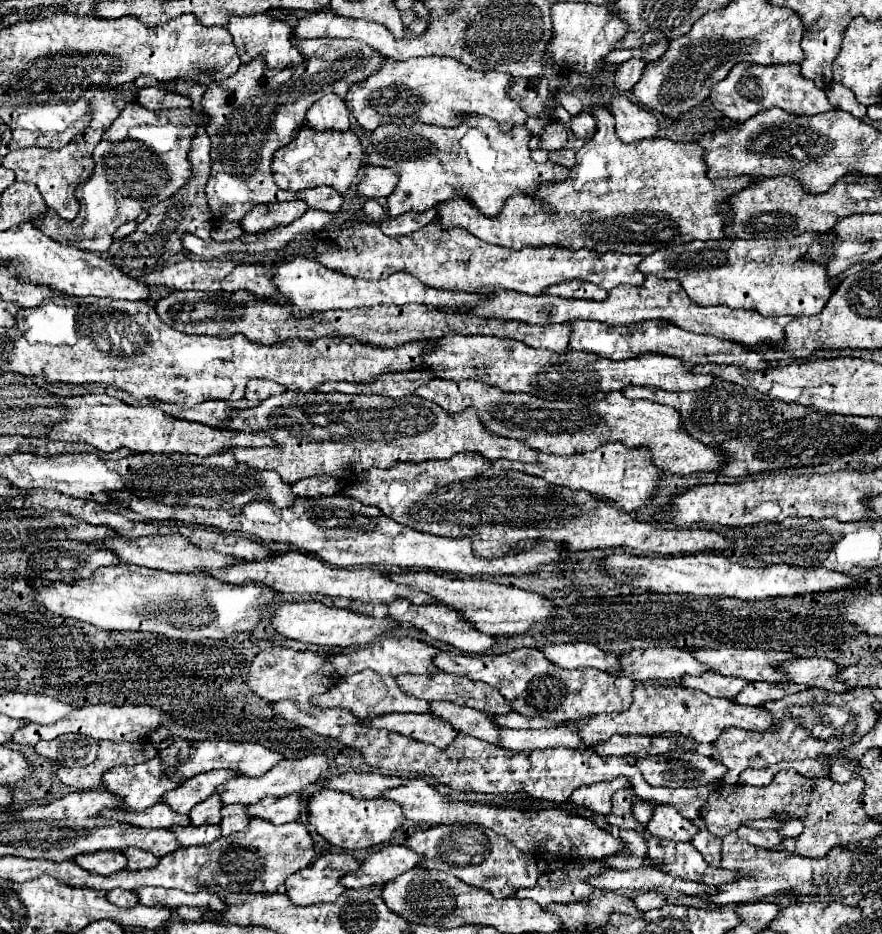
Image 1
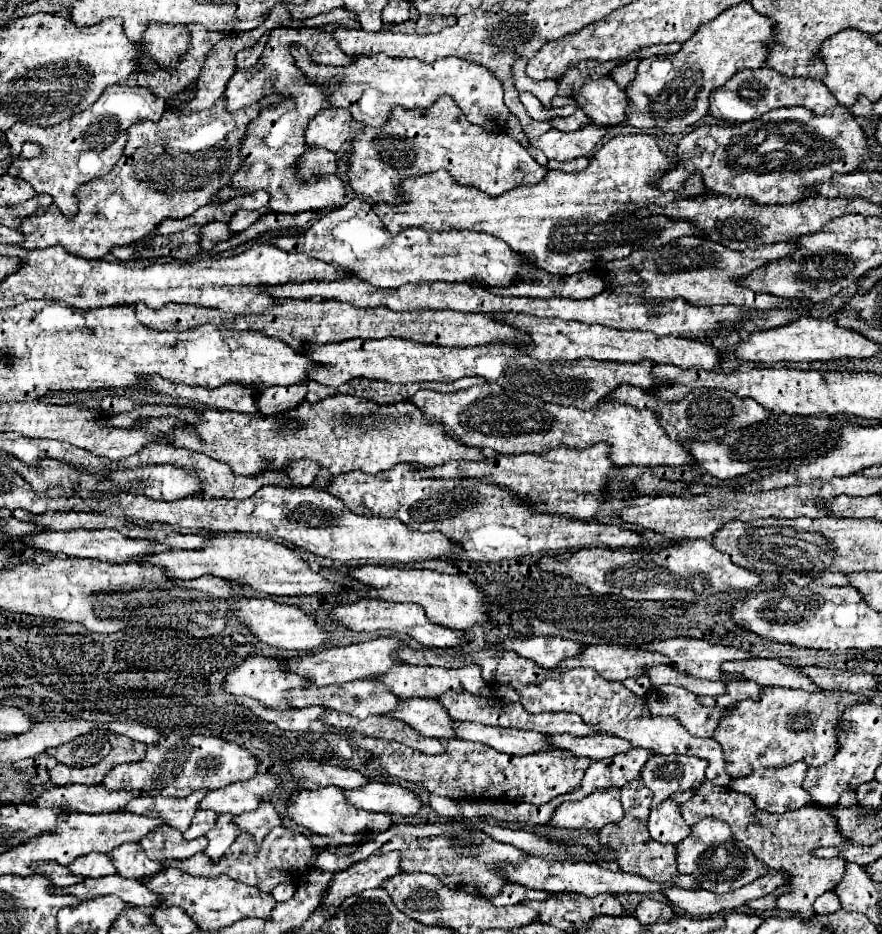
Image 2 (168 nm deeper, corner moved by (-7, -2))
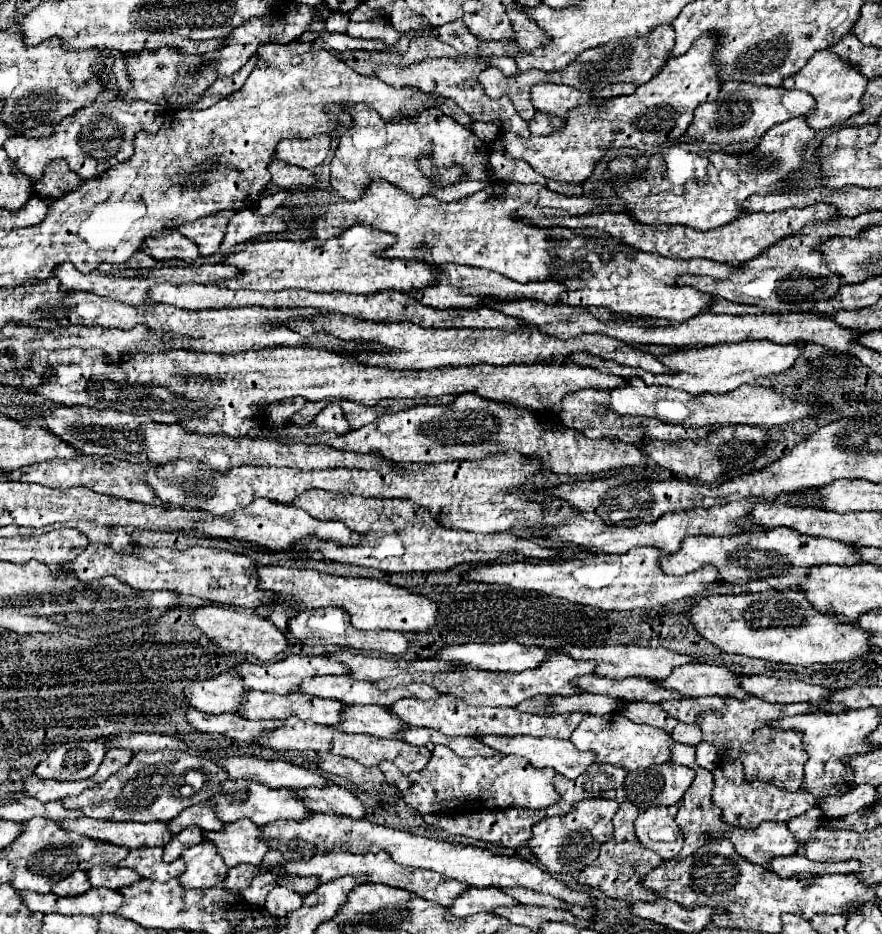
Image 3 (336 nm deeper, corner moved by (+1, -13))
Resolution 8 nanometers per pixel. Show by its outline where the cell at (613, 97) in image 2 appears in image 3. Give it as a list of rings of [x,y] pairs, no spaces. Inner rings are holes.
[[[540,83],[540,85],[532,87],[530,99],[538,111],[550,113],[560,119],[566,119],[566,113],[570,109],[584,103],[578,89],[566,87],[566,85],[550,85],[550,83]]]

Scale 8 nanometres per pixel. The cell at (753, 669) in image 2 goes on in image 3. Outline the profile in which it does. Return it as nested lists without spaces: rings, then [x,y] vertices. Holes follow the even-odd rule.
[[[686,663],[676,667],[666,679],[654,679],[656,685],[664,689],[678,691],[686,697],[702,697],[702,695],[734,695],[738,699],[746,699],[746,691],[738,687],[738,675],[726,671],[716,665],[702,663]]]

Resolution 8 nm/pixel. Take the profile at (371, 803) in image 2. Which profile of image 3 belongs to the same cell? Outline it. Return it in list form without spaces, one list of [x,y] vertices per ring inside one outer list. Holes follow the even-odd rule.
[[[328,781],[322,787],[294,789],[294,795],[302,803],[306,803],[310,811],[336,813],[336,815],[346,815],[352,819],[364,819],[364,813],[366,813],[366,807],[358,801],[356,795],[352,795],[346,787],[338,787],[332,781]]]

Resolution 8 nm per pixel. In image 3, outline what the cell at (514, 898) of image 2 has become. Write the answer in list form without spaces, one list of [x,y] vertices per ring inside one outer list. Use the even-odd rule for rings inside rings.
[[[468,887],[462,895],[458,895],[452,905],[450,905],[450,913],[454,917],[468,917],[474,913],[490,913],[494,911],[494,907],[512,907],[518,905],[514,903],[514,899],[510,899],[508,895],[504,895],[500,889],[496,887]]]

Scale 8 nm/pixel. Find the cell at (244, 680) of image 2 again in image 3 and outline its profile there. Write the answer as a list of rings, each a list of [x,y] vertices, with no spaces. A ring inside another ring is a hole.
[[[220,673],[212,679],[194,683],[184,689],[184,695],[196,711],[220,715],[220,713],[236,713],[238,711],[238,699],[242,699],[242,681],[238,681],[238,675],[234,673]]]

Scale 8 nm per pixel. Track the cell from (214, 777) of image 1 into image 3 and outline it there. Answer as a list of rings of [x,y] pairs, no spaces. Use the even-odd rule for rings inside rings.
[[[78,817],[58,821],[58,827],[76,831],[88,839],[122,845],[128,849],[166,845],[166,841],[172,837],[170,831],[166,831],[166,823],[106,823],[90,817]]]

